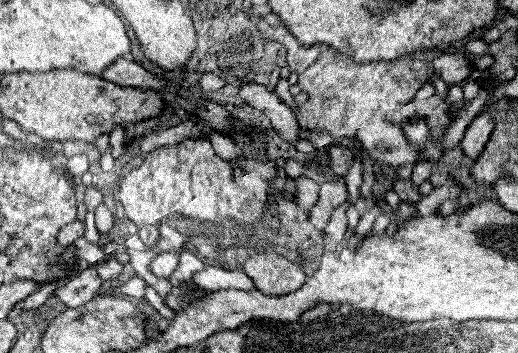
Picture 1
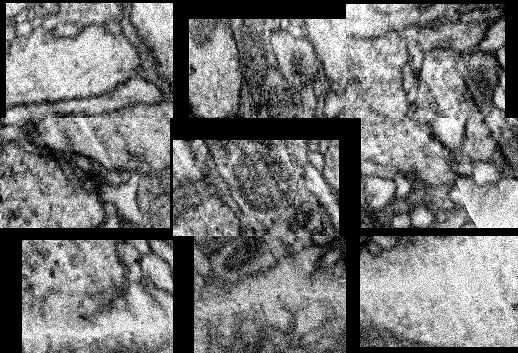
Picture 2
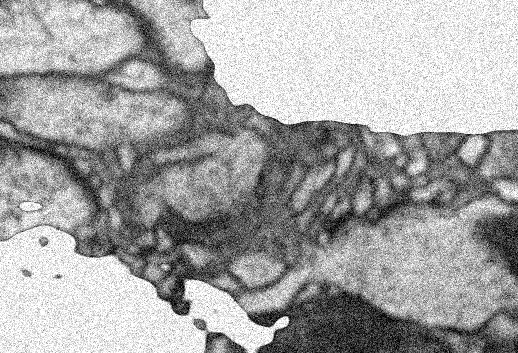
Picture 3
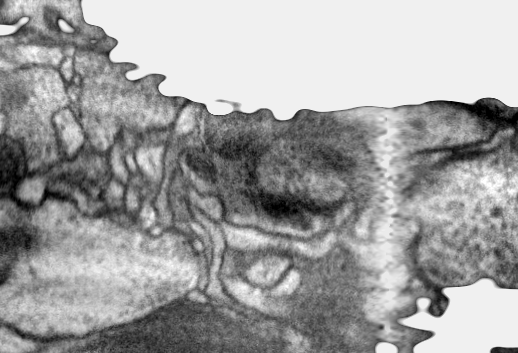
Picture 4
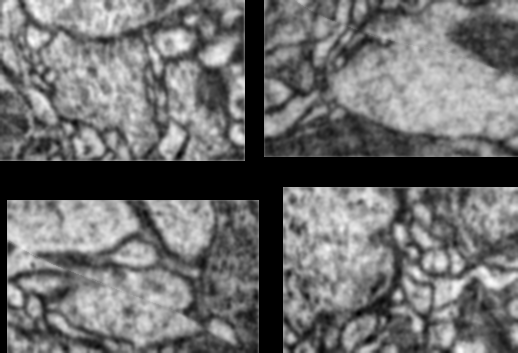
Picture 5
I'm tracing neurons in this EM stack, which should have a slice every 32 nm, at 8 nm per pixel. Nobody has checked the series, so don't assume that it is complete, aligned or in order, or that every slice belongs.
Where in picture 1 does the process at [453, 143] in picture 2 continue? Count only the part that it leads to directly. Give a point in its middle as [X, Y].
[480, 131]

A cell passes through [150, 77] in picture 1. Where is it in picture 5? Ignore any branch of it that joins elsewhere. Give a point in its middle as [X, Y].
[136, 254]

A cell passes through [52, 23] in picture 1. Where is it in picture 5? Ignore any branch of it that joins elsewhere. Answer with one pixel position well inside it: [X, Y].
[33, 219]

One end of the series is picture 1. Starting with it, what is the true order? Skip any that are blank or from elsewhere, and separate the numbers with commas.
1, 3, 5, 4, 2

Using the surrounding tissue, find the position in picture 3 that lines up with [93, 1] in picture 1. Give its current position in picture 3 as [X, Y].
[101, 1]

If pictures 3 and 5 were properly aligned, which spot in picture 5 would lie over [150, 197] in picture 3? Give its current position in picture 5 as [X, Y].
[469, 192]

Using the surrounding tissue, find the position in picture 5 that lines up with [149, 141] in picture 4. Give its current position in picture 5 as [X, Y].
[89, 137]

